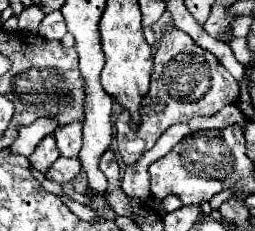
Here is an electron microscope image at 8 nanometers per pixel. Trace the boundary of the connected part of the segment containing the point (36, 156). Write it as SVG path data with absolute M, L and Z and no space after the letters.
M45 137L45 139L37 145L37 149L35 149L35 153L29 157L29 161L31 161L31 165L33 165L37 171L45 173L45 171L49 171L49 167L55 163L55 159L57 159L59 155L61 155L61 153L59 153L59 149L57 149L57 145L55 145L55 139L53 139L53 137Z

